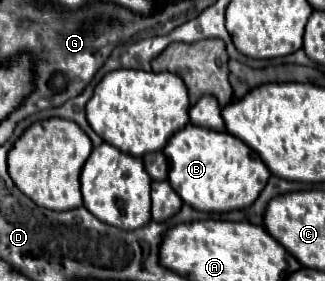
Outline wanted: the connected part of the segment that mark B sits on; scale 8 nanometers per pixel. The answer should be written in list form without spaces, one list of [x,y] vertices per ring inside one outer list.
[[[187,124],[175,132],[163,148],[163,154],[171,166],[171,188],[185,204],[203,212],[229,212],[251,206],[269,178],[267,166],[245,142],[229,132],[215,132],[195,124]]]

